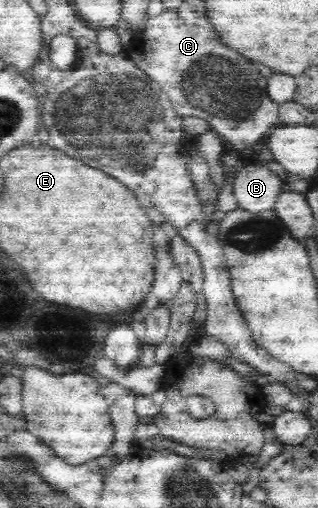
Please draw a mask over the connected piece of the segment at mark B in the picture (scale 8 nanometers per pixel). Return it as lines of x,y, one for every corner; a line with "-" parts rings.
256,163
235,173
233,194
239,208
251,214
274,208
283,192
284,180
267,169
267,166

